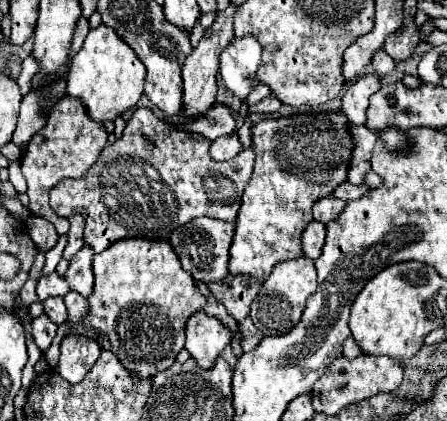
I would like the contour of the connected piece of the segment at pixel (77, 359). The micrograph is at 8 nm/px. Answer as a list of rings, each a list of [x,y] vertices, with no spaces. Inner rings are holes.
[[[68,334],[62,344],[60,344],[60,362],[54,370],[58,370],[58,374],[68,380],[70,384],[78,384],[82,382],[82,378],[86,376],[86,372],[94,366],[94,362],[98,360],[102,348],[96,340],[88,338],[88,336],[78,336],[78,334]]]

